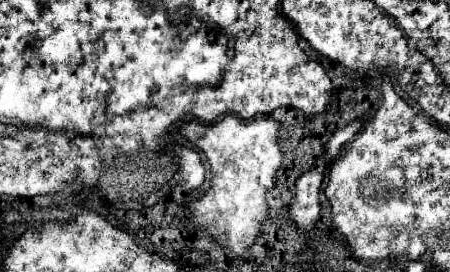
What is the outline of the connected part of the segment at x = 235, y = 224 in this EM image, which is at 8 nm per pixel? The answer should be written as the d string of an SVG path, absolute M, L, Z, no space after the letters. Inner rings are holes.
M226 114L222 120L206 124L206 122L188 122L182 126L182 134L190 140L190 142L200 142L200 150L204 152L204 156L208 156L208 162L212 166L212 186L208 192L202 194L200 200L196 200L194 204L190 204L190 214L194 216L194 222L202 224L208 228L208 232L224 246L232 248L232 252L236 256L240 256L244 252L244 248L248 248L262 222L266 220L266 198L264 192L268 188L274 186L276 180L276 170L282 164L282 152L278 148L278 138L280 138L280 124L274 120L252 120L252 122L244 122L240 118L234 118L232 114Z

